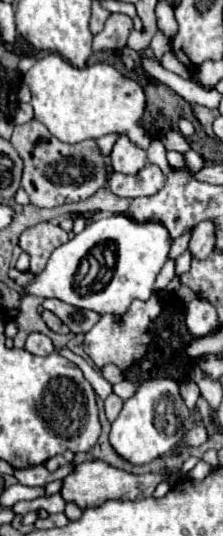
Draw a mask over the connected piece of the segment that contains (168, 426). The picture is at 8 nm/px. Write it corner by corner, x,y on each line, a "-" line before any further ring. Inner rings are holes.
151,378
143,382
131,398
123,402
119,418
111,424
109,442
117,454
133,464
149,464
157,456
173,450
189,426
189,408
185,406
179,382
173,378

